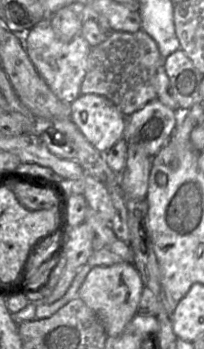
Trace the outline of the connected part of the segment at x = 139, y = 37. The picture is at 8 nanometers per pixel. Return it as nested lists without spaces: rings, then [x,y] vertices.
[[[142,29],[135,33],[112,31],[106,40],[91,49],[81,95],[105,96],[129,117],[158,98],[156,71],[163,63],[157,43]]]

